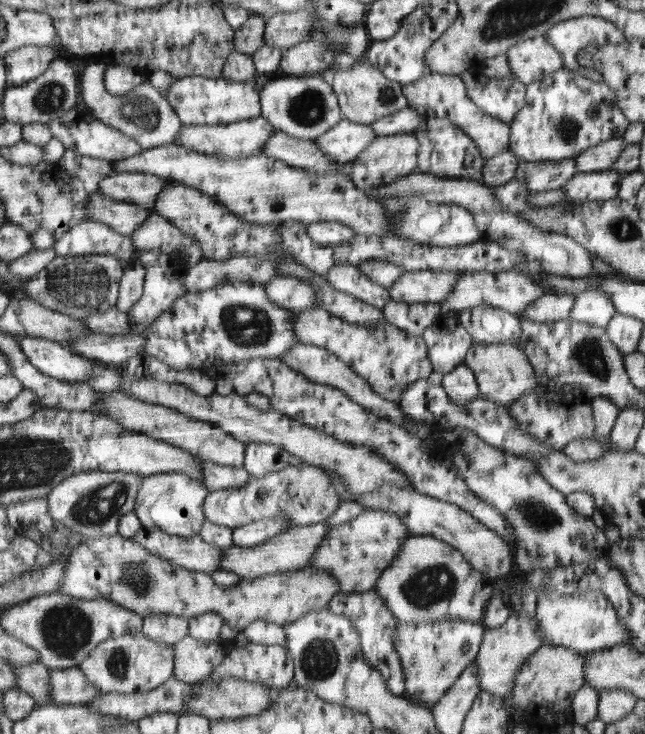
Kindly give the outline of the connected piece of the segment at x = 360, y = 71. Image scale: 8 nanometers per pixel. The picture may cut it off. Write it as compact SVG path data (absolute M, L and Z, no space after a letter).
M369 62L368 65L359 63L347 70L336 70L332 88L344 119L358 124L371 124L383 116L390 116L410 106L408 96L397 83L385 78L382 72L373 68Z

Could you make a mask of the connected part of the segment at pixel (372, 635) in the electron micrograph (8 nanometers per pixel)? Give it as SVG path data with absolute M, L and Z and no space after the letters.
M374 588L364 593L338 593L330 600L327 609L336 614L344 614L352 620L352 624L358 630L361 643L361 652L365 660L372 664L382 675L388 690L394 696L403 696L405 692L405 675L402 662L398 659L397 652L394 651L393 636L394 627L398 625L398 619L395 618L390 606L382 602Z

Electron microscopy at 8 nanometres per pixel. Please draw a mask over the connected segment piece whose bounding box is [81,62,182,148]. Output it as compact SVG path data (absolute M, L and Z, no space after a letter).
M96 62L86 64L86 68L82 70L81 109L87 118L96 118L106 126L114 126L122 131L122 134L136 139L143 148L170 145L178 138L178 131L182 131L181 118L166 101L166 94L162 94L148 80L144 80L125 97L122 94L111 94L104 83L106 72L107 64L96 64Z

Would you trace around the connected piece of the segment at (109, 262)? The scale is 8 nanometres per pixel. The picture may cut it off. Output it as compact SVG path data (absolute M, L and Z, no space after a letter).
M98 254L75 257L55 257L44 270L30 278L24 286L25 298L50 310L60 311L76 320L113 309L120 296L122 264L114 255Z

